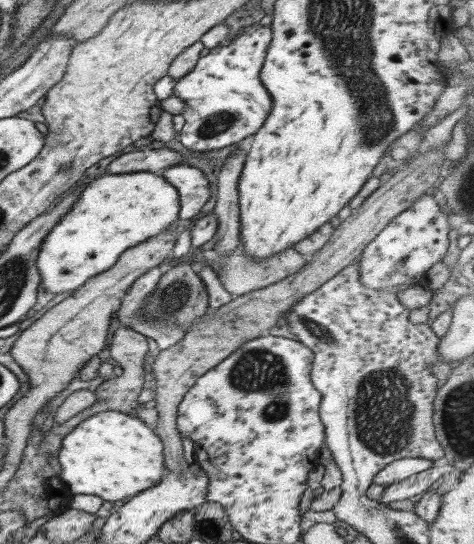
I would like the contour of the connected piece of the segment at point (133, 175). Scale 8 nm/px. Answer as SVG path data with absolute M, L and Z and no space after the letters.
M130 172L120 174L106 174L96 177L90 182L84 192L76 198L76 202L60 217L60 221L50 229L40 243L36 268L40 272L42 286L52 295L62 294L68 290L75 290L82 286L92 276L106 271L112 267L120 254L138 244L146 241L148 236L154 236L164 228L174 224L179 219L180 196L178 190L172 188L164 178L152 172Z

